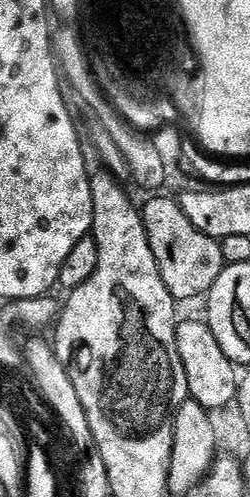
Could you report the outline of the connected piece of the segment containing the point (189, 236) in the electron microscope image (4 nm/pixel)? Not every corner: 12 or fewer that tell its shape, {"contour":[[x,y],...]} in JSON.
{"contour":[[178,200],[141,205],[153,259],[176,302],[202,298],[225,268],[216,238]]}

